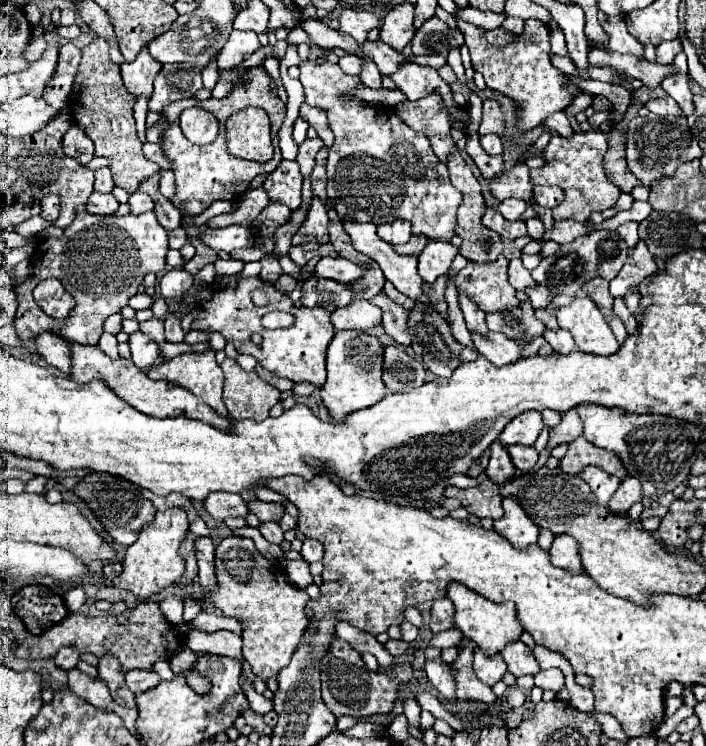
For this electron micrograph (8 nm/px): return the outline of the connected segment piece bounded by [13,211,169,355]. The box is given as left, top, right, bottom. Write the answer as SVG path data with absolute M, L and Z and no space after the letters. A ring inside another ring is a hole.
M87 211L77 213L73 223L63 231L63 237L49 237L37 245L33 253L33 275L25 283L13 285L19 299L15 329L23 347L35 355L35 339L45 331L67 341L97 345L103 333L103 321L127 307L127 301L139 291L143 277L149 271L159 273L165 269L167 251L167 231L159 225L153 211L125 217L103 217L91 215ZM49 277L59 279L77 301L75 313L65 321L51 319L33 301L33 287Z

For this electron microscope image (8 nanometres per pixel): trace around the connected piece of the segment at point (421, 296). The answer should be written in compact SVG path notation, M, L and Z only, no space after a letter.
M345 217L345 219L343 219L343 229L345 229L345 233L351 237L351 243L353 243L355 251L359 251L359 253L371 257L373 261L377 261L379 267L383 269L385 279L391 281L399 293L411 297L413 301L423 303L425 307L431 305L429 299L427 299L427 295L425 295L423 289L421 289L423 279L417 275L417 257L415 257L415 255L399 255L399 253L393 249L393 245L387 245L383 239L377 237L373 223L359 223L359 221L351 219L351 217Z

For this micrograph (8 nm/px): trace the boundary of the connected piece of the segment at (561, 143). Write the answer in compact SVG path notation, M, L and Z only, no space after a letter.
M583 131L567 139L559 135L551 137L549 145L543 151L545 165L539 169L531 169L529 177L531 177L531 183L559 185L563 189L565 199L561 201L561 205L553 209L555 221L575 219L583 223L583 221L589 221L589 215L593 211L605 211L617 203L621 191L611 181L607 181L603 173L605 151L607 151L607 135L603 131Z

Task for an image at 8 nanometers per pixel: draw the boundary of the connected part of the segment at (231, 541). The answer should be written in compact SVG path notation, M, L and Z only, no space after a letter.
M235 535L223 539L217 545L215 567L219 589L205 601L213 603L223 615L237 619L243 625L243 657L253 667L253 673L265 681L277 677L279 669L283 669L291 659L291 653L295 653L295 645L301 641L309 623L303 613L303 605L309 601L307 593L291 585L283 569L265 559L251 539Z

